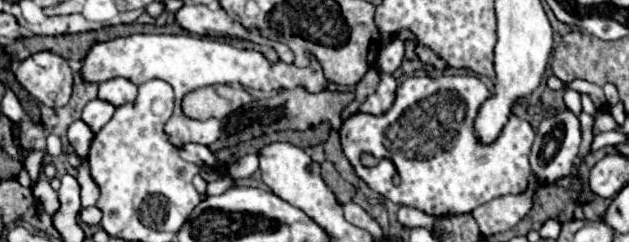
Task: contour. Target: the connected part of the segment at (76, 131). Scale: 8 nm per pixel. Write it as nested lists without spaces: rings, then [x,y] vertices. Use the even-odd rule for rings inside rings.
[[[73,121],[69,125],[69,129],[67,129],[67,139],[69,139],[71,147],[75,149],[75,153],[79,157],[85,157],[89,153],[89,145],[93,141],[93,133],[83,121]]]

